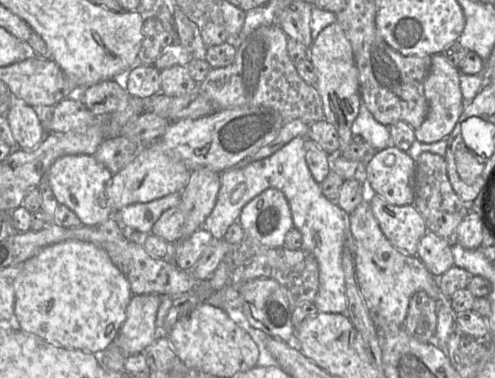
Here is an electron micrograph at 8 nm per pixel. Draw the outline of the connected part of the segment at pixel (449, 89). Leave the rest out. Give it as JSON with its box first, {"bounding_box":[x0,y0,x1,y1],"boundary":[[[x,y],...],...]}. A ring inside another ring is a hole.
{"bounding_box":[415,54,465,143],"boundary":[[[441,54],[432,55],[431,58],[431,67],[424,81],[428,114],[422,125],[415,129],[415,139],[422,143],[434,143],[447,139],[465,108],[460,88],[459,69],[450,64]]]}

